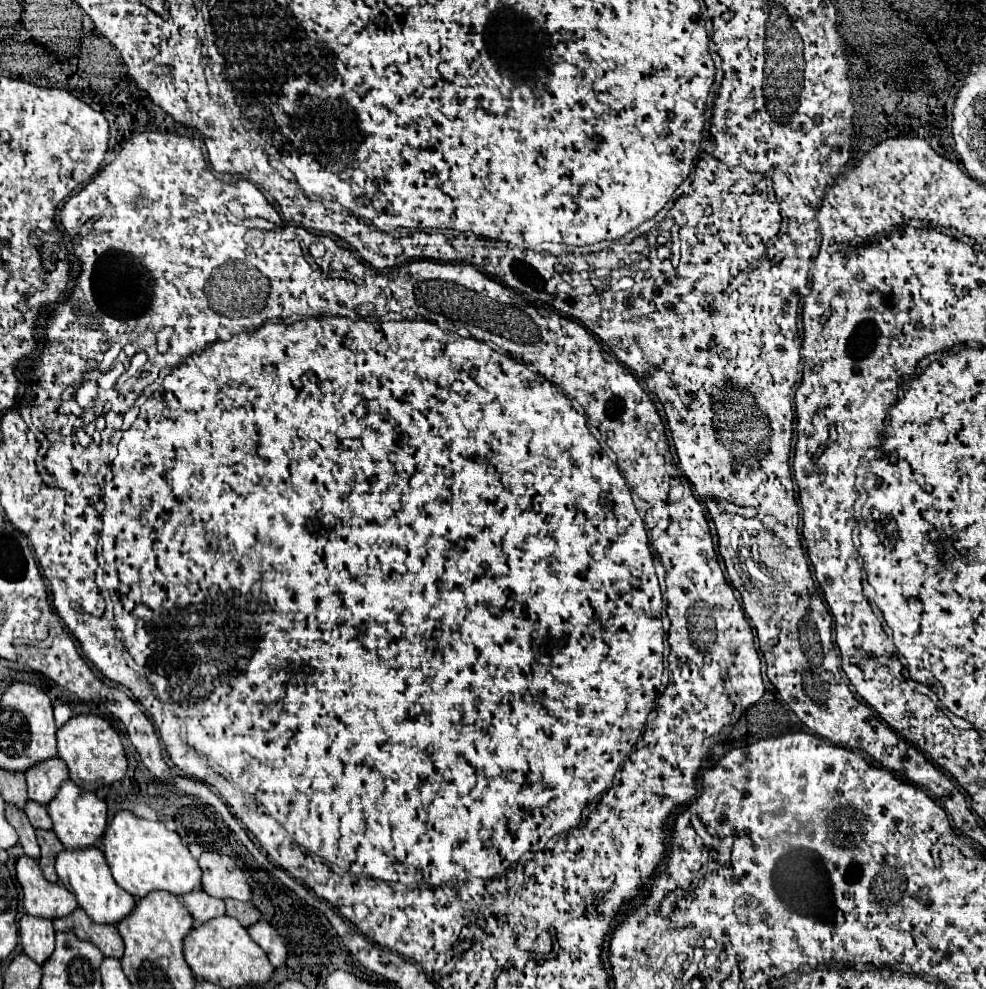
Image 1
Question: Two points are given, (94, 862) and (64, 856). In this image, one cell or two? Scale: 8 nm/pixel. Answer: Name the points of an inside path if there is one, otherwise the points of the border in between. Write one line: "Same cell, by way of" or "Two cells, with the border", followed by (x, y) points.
Same cell, by way of (73, 863)

